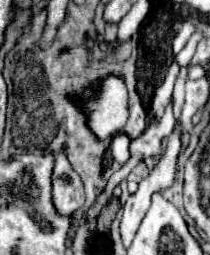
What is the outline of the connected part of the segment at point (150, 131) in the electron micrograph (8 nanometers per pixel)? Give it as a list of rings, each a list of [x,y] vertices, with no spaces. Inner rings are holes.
[[[169,103],[167,109],[165,109],[165,115],[161,117],[161,121],[159,121],[157,125],[153,125],[153,127],[147,127],[141,137],[137,137],[137,139],[131,141],[131,159],[129,159],[117,173],[113,173],[113,177],[109,179],[109,183],[107,183],[103,195],[97,197],[95,205],[87,211],[87,217],[89,217],[89,219],[99,213],[99,209],[101,209],[101,207],[107,203],[107,199],[111,197],[113,187],[119,185],[123,179],[127,179],[127,175],[131,173],[131,169],[133,169],[135,165],[139,165],[139,163],[143,161],[143,157],[159,157],[159,155],[161,155],[161,143],[163,143],[163,139],[173,131],[173,125],[175,125],[173,103]]]

